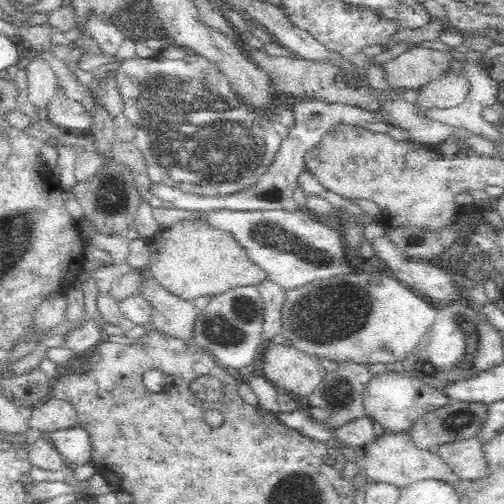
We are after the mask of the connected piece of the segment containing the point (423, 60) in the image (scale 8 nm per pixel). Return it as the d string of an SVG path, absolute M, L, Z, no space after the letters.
M410 46L397 58L381 64L386 85L396 89L417 90L438 79L455 55L421 46Z

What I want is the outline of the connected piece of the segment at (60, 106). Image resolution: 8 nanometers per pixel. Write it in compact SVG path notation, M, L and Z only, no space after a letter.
M58 91L56 98L49 102L46 116L50 124L63 131L78 131L88 135L88 130L95 124L95 117L81 102L70 100Z

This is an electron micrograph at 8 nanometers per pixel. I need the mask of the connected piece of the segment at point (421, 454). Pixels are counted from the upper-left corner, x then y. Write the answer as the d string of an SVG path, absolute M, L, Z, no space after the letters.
M384 432L365 448L365 463L363 475L366 482L378 485L390 485L398 490L408 488L410 485L420 481L442 480L450 486L458 482L458 478L440 462L436 451L424 451L416 448L410 441L410 437L404 433Z

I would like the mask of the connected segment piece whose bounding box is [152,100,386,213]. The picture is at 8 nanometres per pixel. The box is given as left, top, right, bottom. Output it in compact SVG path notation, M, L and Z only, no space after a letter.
M318 100L293 101L295 109L293 114L296 126L290 130L289 135L281 141L272 162L268 168L250 184L247 188L224 195L202 195L196 193L186 193L182 190L168 186L154 186L153 195L163 202L172 204L176 208L186 208L186 210L196 210L196 212L219 210L230 211L259 211L259 210L294 210L298 208L293 200L293 190L297 183L298 175L302 170L303 158L306 152L316 143L320 142L324 135L328 133L337 123L347 123L348 125L358 125L364 123L384 123L386 119L377 110L375 113L363 112L357 108L338 104L326 104Z

